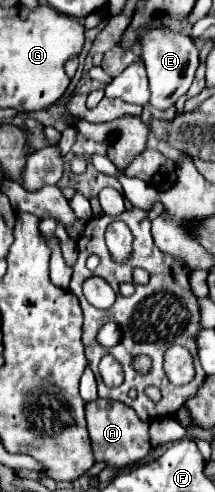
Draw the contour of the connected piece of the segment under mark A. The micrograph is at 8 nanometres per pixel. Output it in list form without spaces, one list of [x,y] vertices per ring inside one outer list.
[[[92,400],[86,402],[86,422],[88,434],[92,442],[92,452],[96,464],[106,464],[106,468],[126,468],[134,462],[142,460],[150,452],[150,438],[148,438],[148,424],[142,422],[132,408],[116,400]]]

